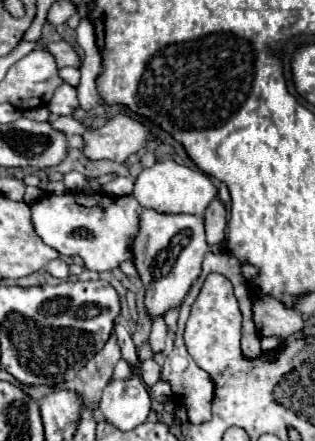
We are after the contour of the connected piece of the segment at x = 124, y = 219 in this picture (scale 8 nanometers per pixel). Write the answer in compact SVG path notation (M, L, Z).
M65 192L61 196L43 194L31 204L31 222L35 234L61 256L81 256L85 268L95 272L107 272L117 268L121 262L131 260L129 238L137 234L137 218L141 206L133 196L109 198L101 192L93 196Z

